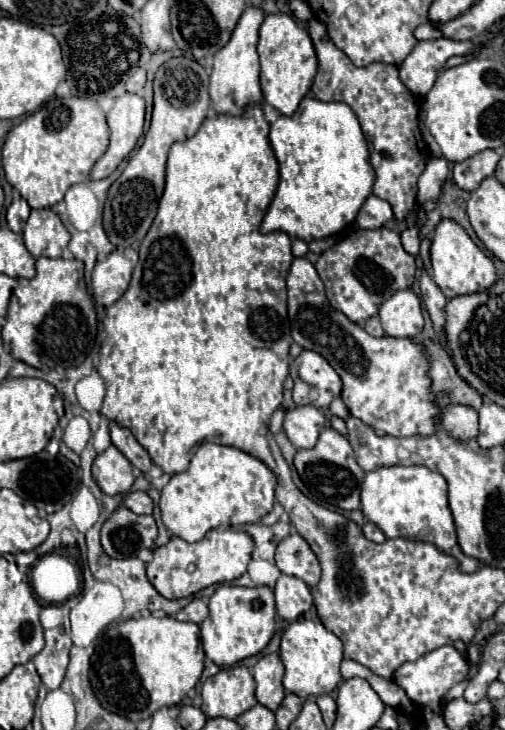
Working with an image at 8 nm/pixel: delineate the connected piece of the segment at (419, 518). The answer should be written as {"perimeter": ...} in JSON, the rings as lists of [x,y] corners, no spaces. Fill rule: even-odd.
{"perimeter":[[[396,464],[368,472],[362,484],[362,512],[386,534],[386,538],[408,538],[430,542],[440,552],[454,556],[460,564],[460,572],[472,574],[480,566],[476,558],[468,558],[460,552],[452,512],[448,506],[446,480],[442,478],[442,474],[426,466]]]}

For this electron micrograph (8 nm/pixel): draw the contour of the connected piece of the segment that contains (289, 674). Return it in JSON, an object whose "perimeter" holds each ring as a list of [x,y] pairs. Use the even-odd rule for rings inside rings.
{"perimeter":[[[294,620],[280,642],[280,658],[286,668],[284,672],[284,688],[302,700],[308,696],[330,694],[340,682],[340,662],[342,662],[342,642],[330,630],[326,630],[320,622],[312,620]]]}

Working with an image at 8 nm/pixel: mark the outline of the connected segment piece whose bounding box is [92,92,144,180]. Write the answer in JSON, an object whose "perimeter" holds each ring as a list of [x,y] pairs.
{"perimeter":[[[126,92],[124,96],[116,98],[106,118],[110,128],[110,146],[106,154],[94,164],[92,180],[110,176],[136,146],[144,130],[144,98]]]}

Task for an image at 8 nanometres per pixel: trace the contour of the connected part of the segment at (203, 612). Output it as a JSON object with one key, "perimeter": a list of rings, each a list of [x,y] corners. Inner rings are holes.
{"perimeter":[[[194,598],[186,608],[182,608],[178,614],[176,614],[176,620],[180,622],[194,622],[194,624],[202,624],[208,616],[208,608],[206,604],[200,600],[200,598]]]}

